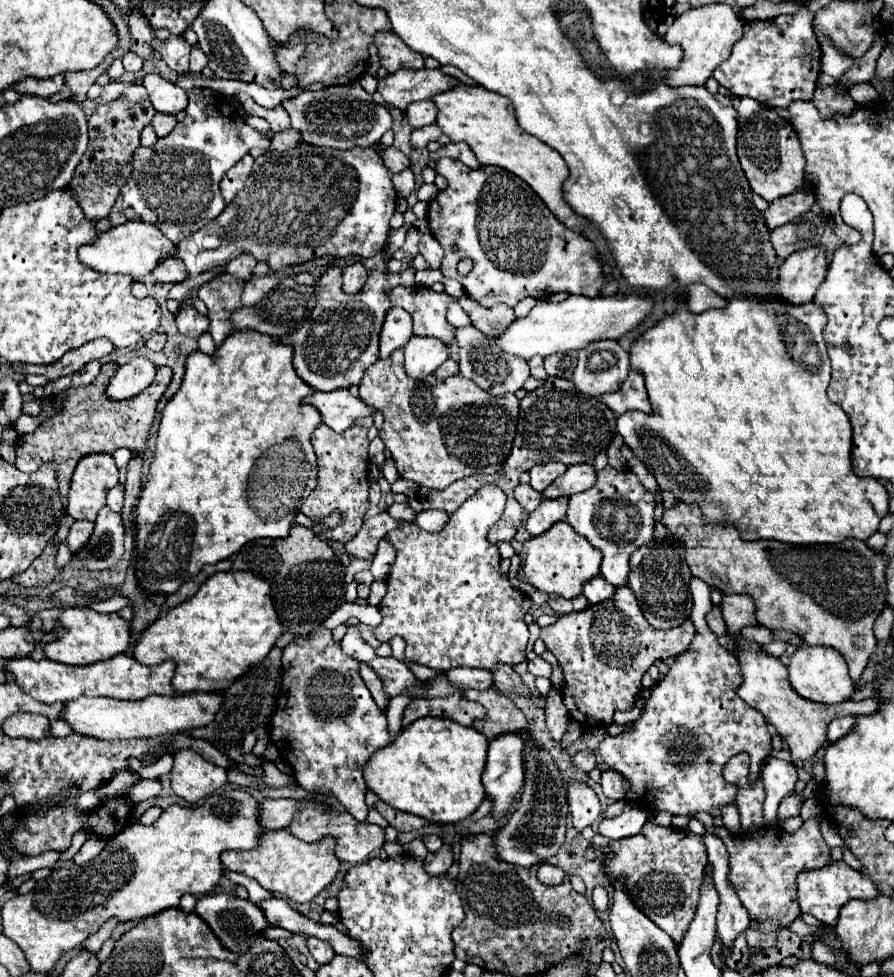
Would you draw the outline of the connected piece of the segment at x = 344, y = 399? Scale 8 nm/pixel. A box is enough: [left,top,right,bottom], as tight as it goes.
[308,388,376,432]

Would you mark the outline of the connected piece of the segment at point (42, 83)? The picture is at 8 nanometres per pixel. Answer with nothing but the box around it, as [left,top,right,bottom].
[12,74,64,96]

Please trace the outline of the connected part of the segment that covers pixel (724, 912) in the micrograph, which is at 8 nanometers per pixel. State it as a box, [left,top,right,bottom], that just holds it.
[714,862,750,956]

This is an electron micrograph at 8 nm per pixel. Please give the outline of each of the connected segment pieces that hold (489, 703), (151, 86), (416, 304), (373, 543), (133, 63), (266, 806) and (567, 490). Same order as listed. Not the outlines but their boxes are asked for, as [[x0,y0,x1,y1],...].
[[464,686,528,740],[142,74,188,114],[394,286,456,346],[346,514,403,558],[122,52,144,72],[260,798,300,830],[544,464,596,498]]

